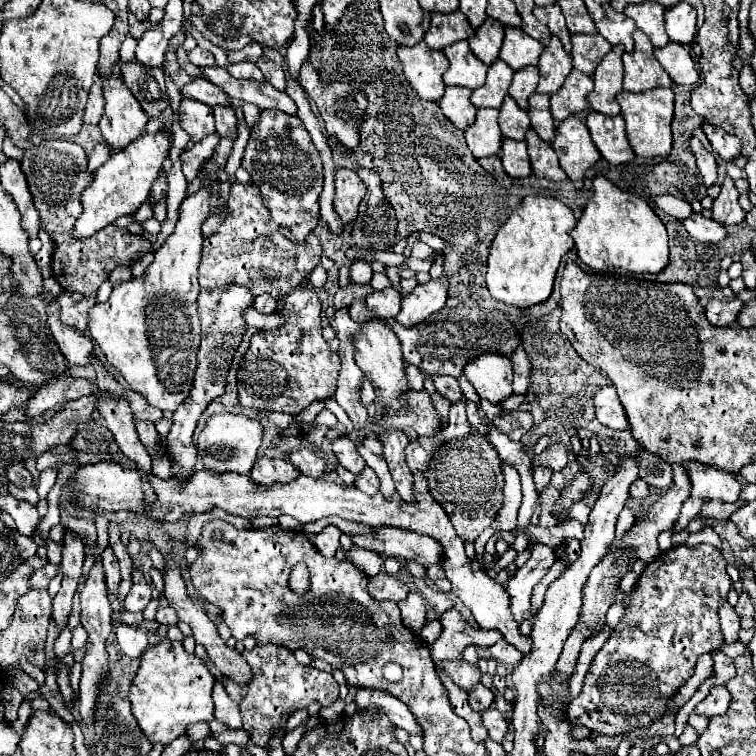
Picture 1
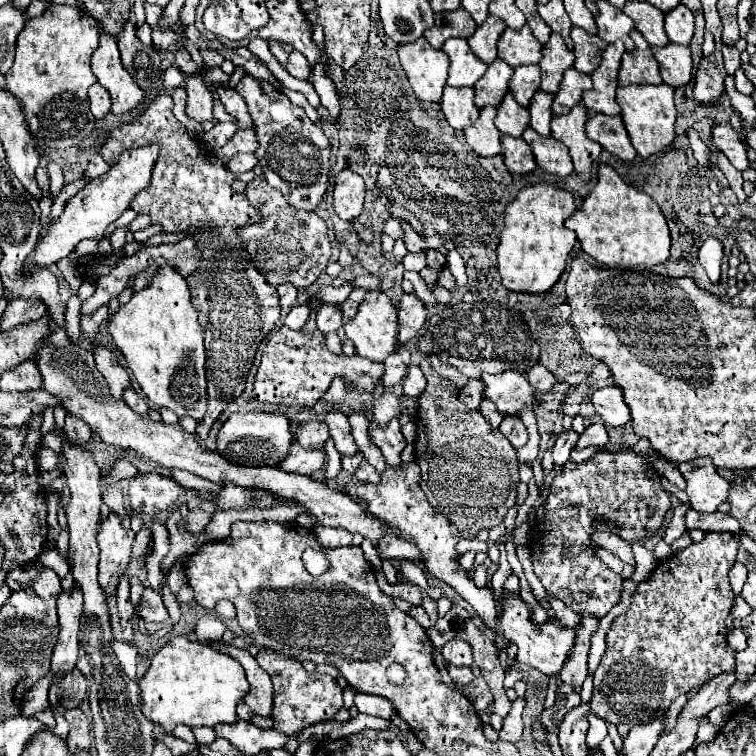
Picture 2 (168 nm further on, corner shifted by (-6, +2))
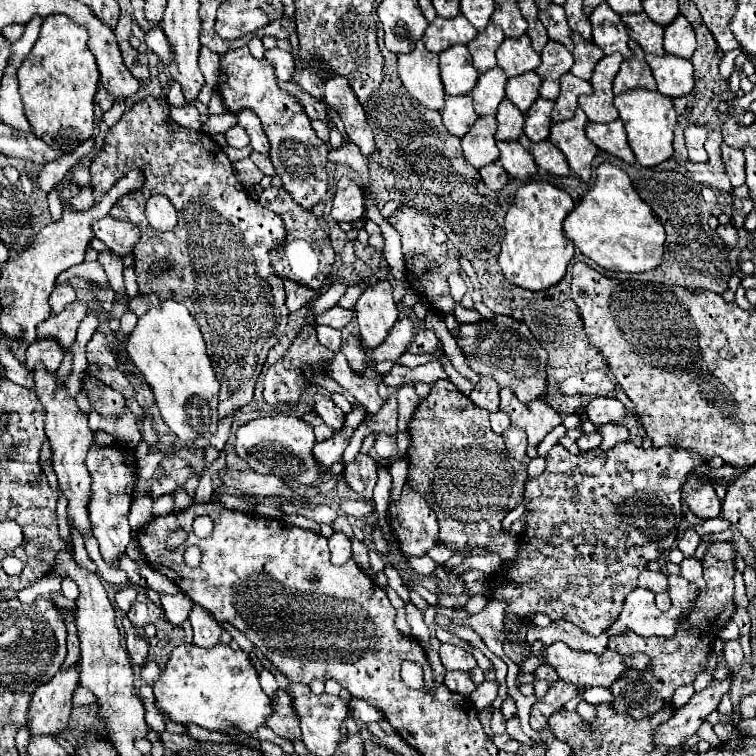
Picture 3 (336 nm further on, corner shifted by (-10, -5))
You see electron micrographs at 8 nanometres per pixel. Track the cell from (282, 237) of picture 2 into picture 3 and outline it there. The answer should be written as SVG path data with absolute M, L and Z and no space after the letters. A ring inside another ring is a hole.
M267 188L261 196L261 200L267 200L267 208L275 214L283 214L283 222L287 226L287 242L277 248L271 254L271 266L281 278L291 278L303 286L309 286L313 290L321 290L325 286L325 280L331 276L335 266L335 252L329 240L329 234L319 226L317 218L295 204L291 196L283 188Z

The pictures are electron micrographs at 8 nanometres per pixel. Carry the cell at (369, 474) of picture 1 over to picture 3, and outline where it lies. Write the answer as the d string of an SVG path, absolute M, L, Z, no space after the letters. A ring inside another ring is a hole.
M357 454L343 470L343 478L351 490L355 490L363 500L373 502L373 488L377 484L377 462L367 454Z

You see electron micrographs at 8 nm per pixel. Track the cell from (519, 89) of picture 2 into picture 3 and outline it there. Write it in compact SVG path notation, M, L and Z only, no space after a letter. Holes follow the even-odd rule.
M527 72L521 76L509 78L505 94L521 112L527 112L539 96L539 86L541 86L539 76L535 72Z

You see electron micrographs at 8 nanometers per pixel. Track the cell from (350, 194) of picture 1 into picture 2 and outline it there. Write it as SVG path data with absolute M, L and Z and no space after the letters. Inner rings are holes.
M343 169L335 177L335 191L333 191L335 213L345 221L357 219L363 211L363 197L365 197L365 183L361 175L353 173L351 169Z

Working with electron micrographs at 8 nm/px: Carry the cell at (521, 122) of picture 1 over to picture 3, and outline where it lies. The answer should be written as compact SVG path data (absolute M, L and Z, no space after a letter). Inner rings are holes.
M505 98L499 104L499 110L497 110L495 118L497 118L497 132L495 132L497 140L519 140L519 136L523 134L525 116L519 112L517 106L513 106Z

